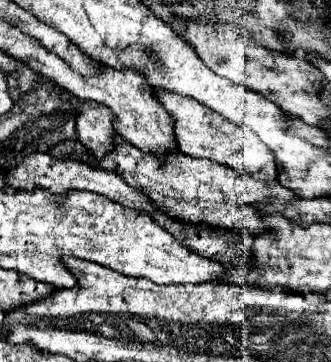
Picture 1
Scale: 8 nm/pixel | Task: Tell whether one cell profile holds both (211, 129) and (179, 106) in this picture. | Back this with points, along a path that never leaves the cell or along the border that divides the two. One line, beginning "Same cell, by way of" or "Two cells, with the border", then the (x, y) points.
Same cell, by way of (211, 130)

